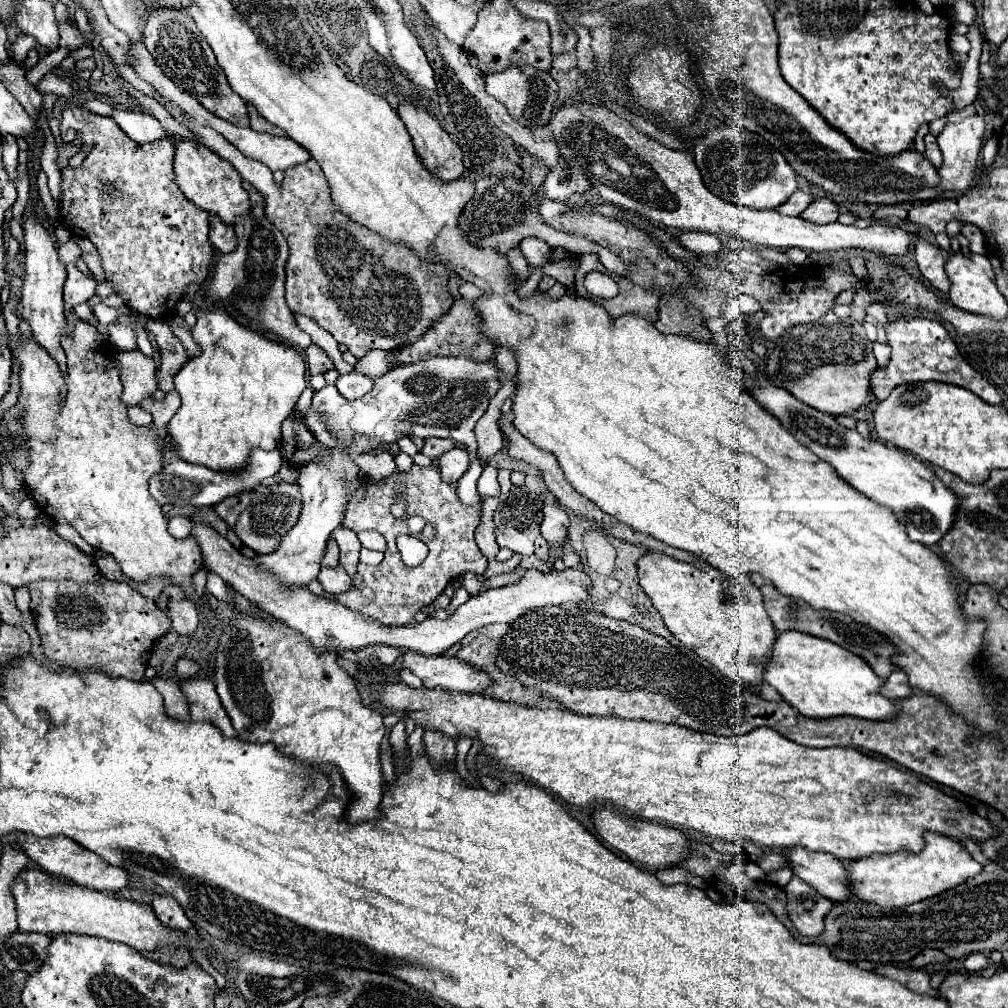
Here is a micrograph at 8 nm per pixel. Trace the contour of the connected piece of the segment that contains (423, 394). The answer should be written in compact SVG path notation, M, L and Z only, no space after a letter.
M428 358L418 364L396 366L384 376L380 376L370 394L360 400L344 400L336 386L324 386L314 392L312 402L324 402L314 410L322 416L322 424L328 434L340 444L334 448L322 448L322 454L302 466L298 476L298 486L302 490L302 514L298 524L284 536L276 552L266 556L256 556L258 566L268 568L288 586L308 586L320 572L320 560L326 550L326 540L332 530L342 526L346 504L350 502L356 484L361 478L360 469L354 463L354 456L364 452L382 450L398 442L404 436L446 436L462 442L470 454L470 468L458 480L458 496L464 504L474 506L480 500L476 490L476 480L483 467L476 456L476 436L474 426L484 414L488 400L498 390L498 368L492 362L472 362L466 358Z

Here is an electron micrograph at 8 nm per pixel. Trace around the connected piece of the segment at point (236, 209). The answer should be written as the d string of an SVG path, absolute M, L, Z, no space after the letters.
M180 140L174 154L174 174L176 184L192 204L218 214L226 224L234 224L234 218L238 214L246 214L250 210L250 200L242 188L242 178L236 168L228 164L228 160L222 160L218 154L206 150L206 146L194 144L192 140Z

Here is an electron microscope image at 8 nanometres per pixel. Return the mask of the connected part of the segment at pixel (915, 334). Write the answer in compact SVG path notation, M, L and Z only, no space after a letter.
M898 318L898 320L888 322L886 338L892 346L890 362L886 368L878 368L870 374L870 388L876 392L878 400L888 398L890 392L900 384L936 380L936 382L948 382L954 386L962 386L962 388L974 392L976 396L980 396L988 404L994 404L994 406L1002 404L998 390L990 382L986 382L964 360L964 356L958 352L956 344L952 340L952 336L946 332L946 328L940 322L928 320L928 318Z

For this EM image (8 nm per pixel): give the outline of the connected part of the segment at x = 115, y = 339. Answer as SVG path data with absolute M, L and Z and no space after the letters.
M110 324L110 342L120 350L134 350L136 348L136 334L132 328L122 324Z

